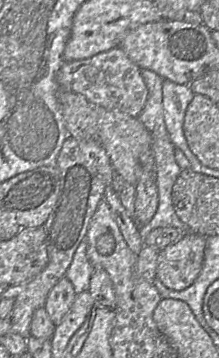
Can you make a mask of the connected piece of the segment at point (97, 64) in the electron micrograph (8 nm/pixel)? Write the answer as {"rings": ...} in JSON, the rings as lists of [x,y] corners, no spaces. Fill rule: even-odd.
{"rings":[[[115,47],[90,58],[64,62],[56,80],[60,87],[79,93],[97,105],[139,117],[147,100],[147,86],[141,70],[121,47]]]}

